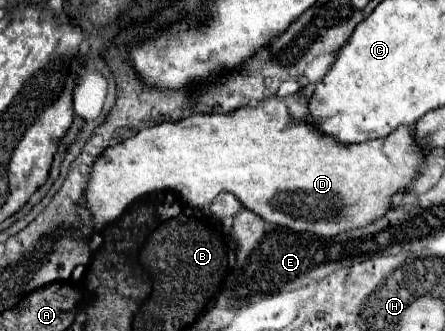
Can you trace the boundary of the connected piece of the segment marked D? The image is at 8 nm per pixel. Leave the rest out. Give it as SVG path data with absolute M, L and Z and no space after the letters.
M295 92L295 94L283 96L283 98L281 96L271 96L271 98L265 98L263 102L259 102L255 108L245 106L245 108L233 110L231 114L195 114L195 116L189 116L189 118L185 118L181 122L163 122L163 124L157 124L153 128L141 130L139 134L135 134L133 138L129 138L129 140L125 140L125 142L121 142L117 146L107 148L93 164L93 172L91 172L87 190L85 190L85 208L89 210L91 216L89 216L89 220L83 222L83 226L87 226L87 230L99 230L107 222L111 222L117 216L121 216L121 212L133 200L137 200L139 196L151 194L151 192L159 192L159 190L175 190L175 192L181 194L181 198L189 206L201 208L201 210L207 208L215 200L215 196L219 192L227 190L227 192L235 194L245 208L249 208L255 214L259 214L263 220L273 222L273 224L283 224L283 226L287 226L291 230L297 230L297 232L313 232L313 234L319 234L319 236L337 236L341 230L347 232L347 230L353 230L353 228L361 228L361 226L373 224L375 220L383 218L383 214L387 214L387 210L391 208L391 198L399 190L409 186L409 182L419 174L421 162L427 156L427 152L415 144L413 126L401 126L399 130L395 130L395 134L389 134L387 138L377 138L377 140L371 140L371 142L355 144L355 146L339 146L339 142L331 142L331 138L323 138L323 134L319 134L319 130L315 130L315 126L307 124L307 120L309 120L307 102L309 102L309 96L303 94L303 92Z

